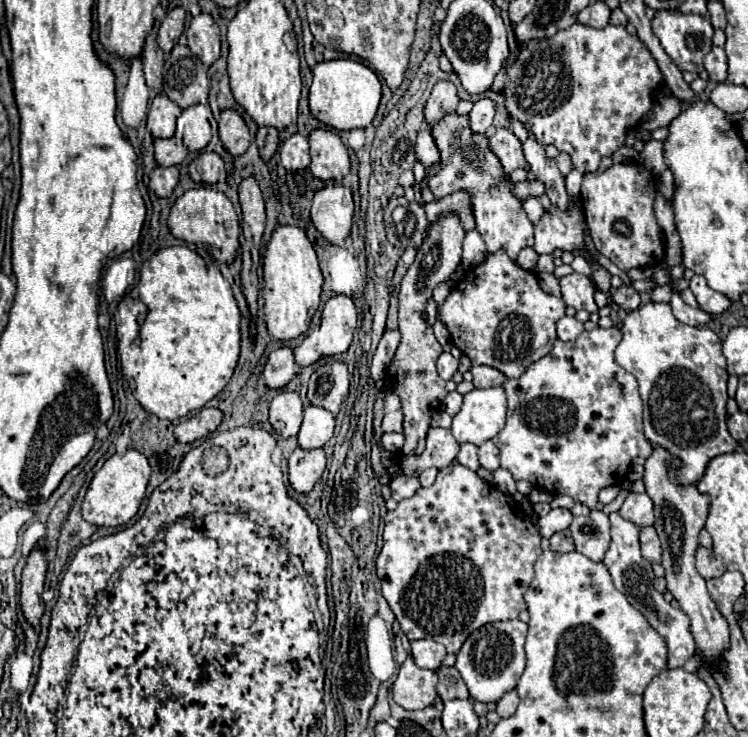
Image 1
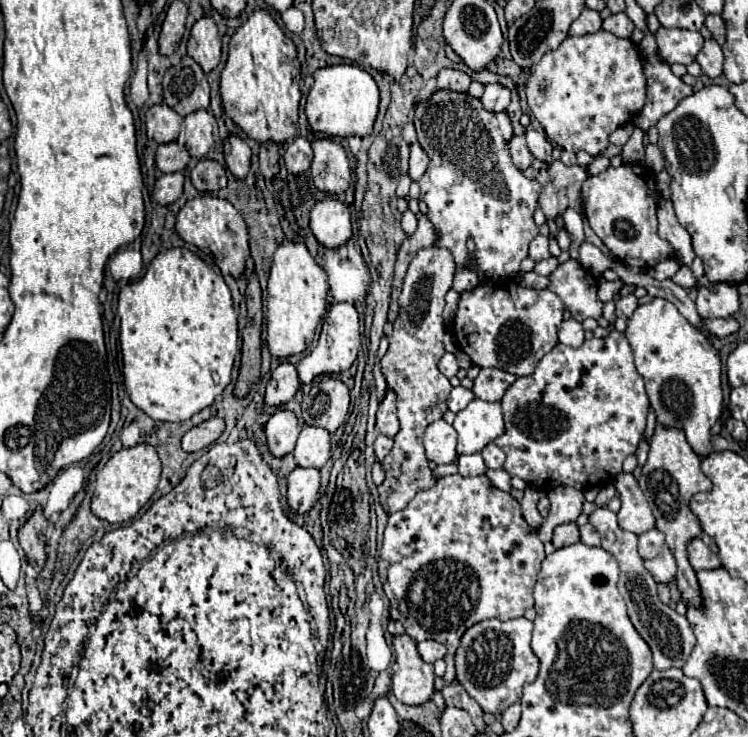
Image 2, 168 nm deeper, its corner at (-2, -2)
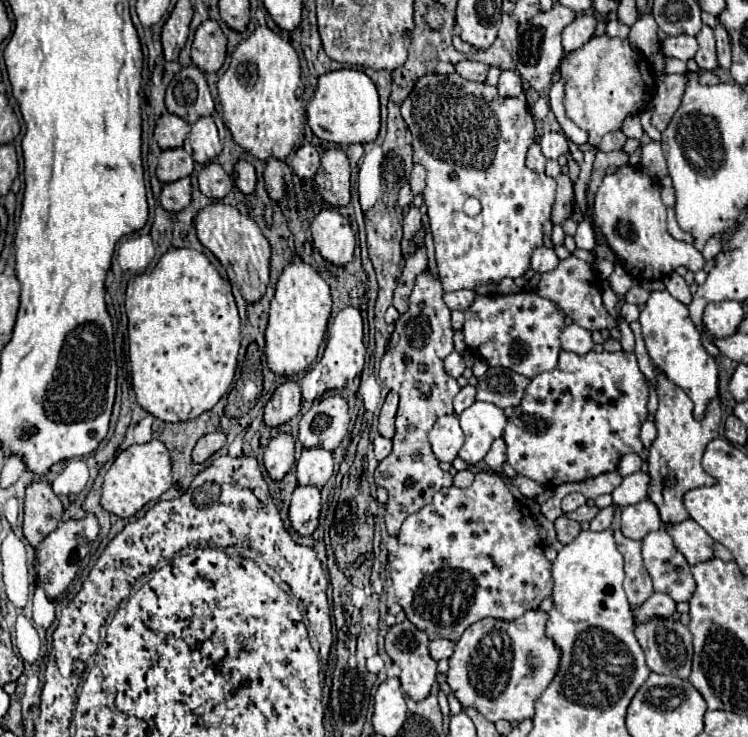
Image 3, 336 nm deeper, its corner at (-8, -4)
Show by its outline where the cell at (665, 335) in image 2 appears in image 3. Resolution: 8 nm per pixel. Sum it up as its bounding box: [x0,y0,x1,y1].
[640,290,718,416]

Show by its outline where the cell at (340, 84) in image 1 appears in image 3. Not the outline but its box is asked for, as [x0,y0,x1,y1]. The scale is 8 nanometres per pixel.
[306,68,380,146]

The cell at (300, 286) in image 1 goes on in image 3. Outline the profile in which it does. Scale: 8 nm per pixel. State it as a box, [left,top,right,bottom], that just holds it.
[264,260,332,376]

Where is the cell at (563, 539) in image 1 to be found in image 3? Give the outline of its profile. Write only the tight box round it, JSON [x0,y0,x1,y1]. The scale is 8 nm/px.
[554,516,580,544]

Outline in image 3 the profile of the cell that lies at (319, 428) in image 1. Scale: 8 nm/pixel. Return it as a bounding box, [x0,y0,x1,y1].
[296,448,332,488]

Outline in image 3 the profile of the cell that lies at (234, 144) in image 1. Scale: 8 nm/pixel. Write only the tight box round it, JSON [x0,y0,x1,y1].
[234,160,256,194]

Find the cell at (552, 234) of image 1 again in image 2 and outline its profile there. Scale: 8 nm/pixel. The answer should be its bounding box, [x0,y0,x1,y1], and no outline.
[530,234,550,262]

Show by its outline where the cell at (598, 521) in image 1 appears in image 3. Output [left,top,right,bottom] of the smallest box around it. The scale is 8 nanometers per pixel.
[590,504,616,532]

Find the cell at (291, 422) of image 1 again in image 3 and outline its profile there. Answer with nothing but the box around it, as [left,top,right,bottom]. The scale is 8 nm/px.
[264,434,294,482]

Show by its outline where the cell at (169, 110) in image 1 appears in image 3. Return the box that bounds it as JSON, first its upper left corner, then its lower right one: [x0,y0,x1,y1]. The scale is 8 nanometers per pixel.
[154,114,190,150]

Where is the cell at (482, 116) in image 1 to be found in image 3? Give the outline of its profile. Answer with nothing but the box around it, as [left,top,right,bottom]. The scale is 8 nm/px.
[498,70,522,96]

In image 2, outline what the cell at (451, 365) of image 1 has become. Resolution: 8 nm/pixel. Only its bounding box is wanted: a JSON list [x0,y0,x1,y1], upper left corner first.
[438,352,460,378]

